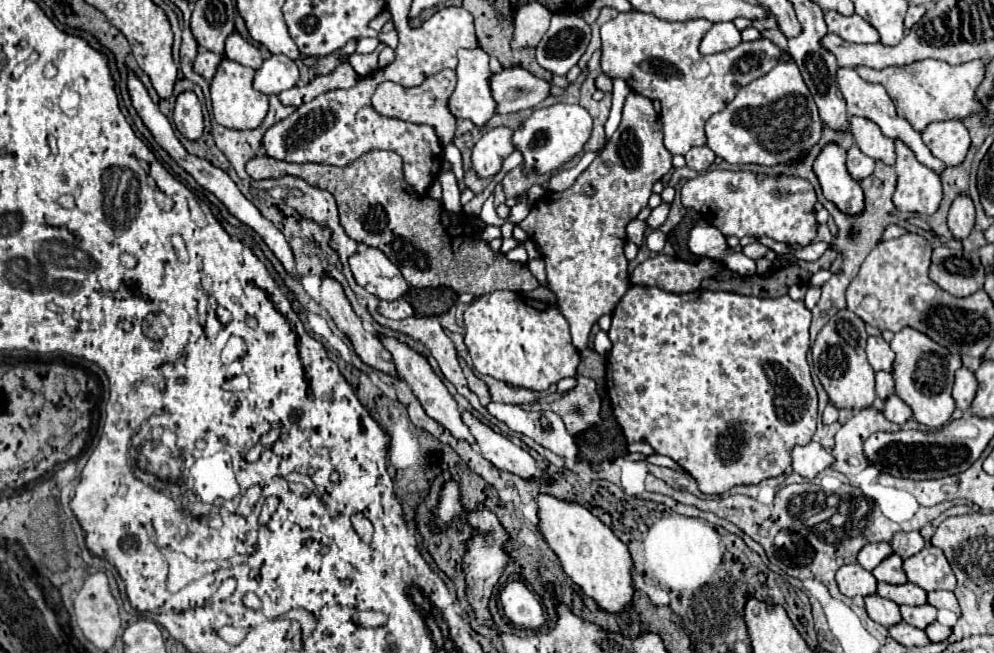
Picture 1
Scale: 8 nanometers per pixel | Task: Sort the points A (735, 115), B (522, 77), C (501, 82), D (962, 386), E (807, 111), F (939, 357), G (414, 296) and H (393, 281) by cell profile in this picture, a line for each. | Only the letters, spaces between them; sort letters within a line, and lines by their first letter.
A E
B C
D
F
G
H

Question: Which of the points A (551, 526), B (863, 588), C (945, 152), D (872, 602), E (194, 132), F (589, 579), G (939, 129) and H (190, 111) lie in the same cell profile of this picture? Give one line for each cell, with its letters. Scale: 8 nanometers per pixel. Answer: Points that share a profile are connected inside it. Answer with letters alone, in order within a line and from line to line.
A F
B
C G
D
E H

